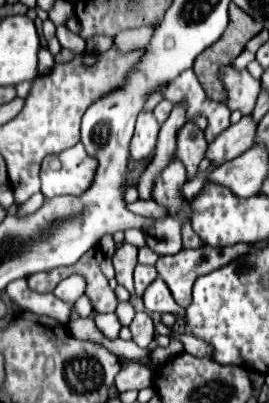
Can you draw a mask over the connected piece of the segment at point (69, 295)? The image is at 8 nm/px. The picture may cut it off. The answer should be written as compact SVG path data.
M70 275L70 277L66 277L64 281L58 283L58 287L54 289L54 295L60 297L62 301L66 301L66 303L70 305L70 303L74 303L74 301L84 293L84 289L86 289L84 277L80 277L80 275Z

